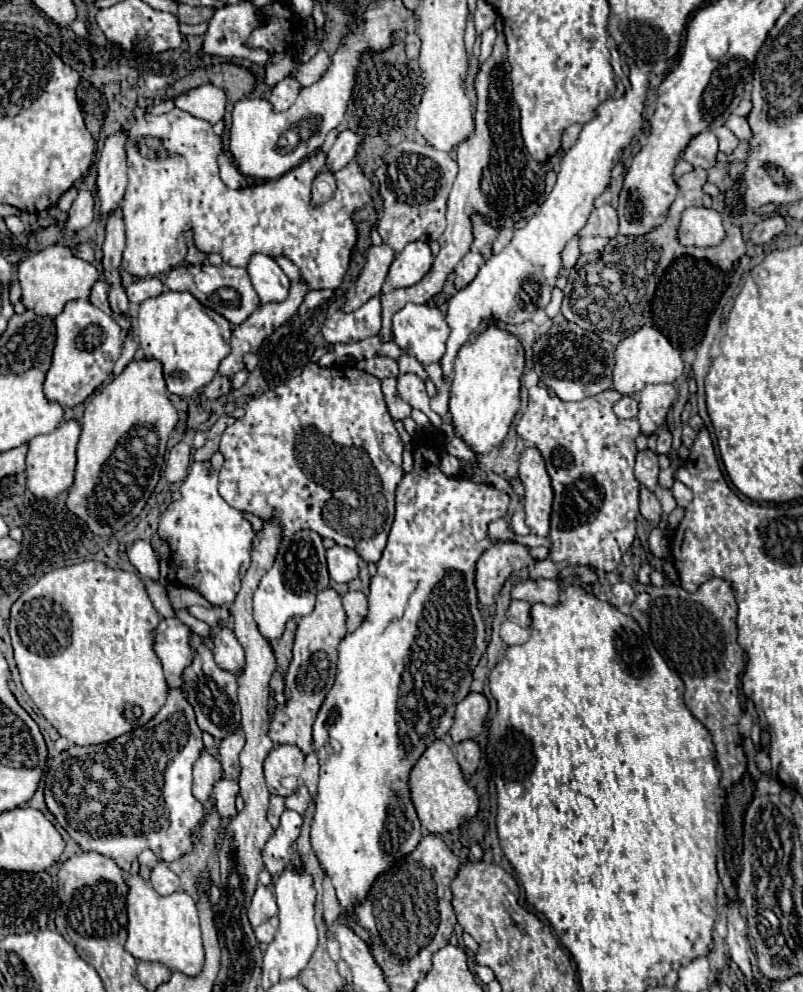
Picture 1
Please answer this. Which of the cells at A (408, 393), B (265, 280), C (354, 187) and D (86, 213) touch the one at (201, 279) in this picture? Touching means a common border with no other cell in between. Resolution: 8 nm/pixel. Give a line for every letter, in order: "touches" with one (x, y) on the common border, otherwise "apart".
A: apart
B: touches (252, 285)
C: touches (234, 264)
D: apart

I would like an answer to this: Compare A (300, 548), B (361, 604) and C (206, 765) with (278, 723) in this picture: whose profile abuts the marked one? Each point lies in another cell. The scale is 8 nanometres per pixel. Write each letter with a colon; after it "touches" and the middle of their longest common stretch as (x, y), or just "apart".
A: touches (314, 602)
B: touches (344, 611)
C: apart

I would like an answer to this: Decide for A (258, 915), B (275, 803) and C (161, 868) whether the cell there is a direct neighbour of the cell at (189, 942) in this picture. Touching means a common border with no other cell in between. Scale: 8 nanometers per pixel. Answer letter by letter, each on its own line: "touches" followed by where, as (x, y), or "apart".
A: apart
B: apart
C: touches (158, 892)

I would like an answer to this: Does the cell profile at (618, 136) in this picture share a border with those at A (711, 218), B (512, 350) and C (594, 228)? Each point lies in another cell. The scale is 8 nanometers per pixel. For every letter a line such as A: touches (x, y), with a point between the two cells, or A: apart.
A: apart
B: touches (457, 353)
C: touches (587, 219)

